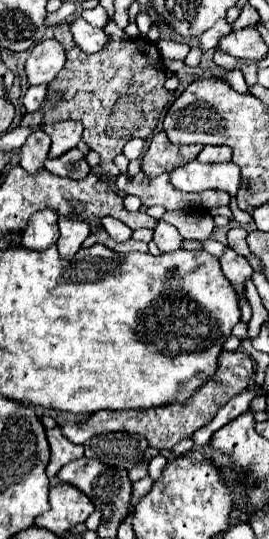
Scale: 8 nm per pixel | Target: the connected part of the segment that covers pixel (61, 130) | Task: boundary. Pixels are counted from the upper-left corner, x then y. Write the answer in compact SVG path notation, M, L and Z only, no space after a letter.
M65 120L65 122L51 124L51 126L43 126L43 130L53 140L49 158L57 158L57 156L65 154L67 150L75 148L79 144L79 140L81 140L81 134L83 134L81 122L73 122L73 120Z

